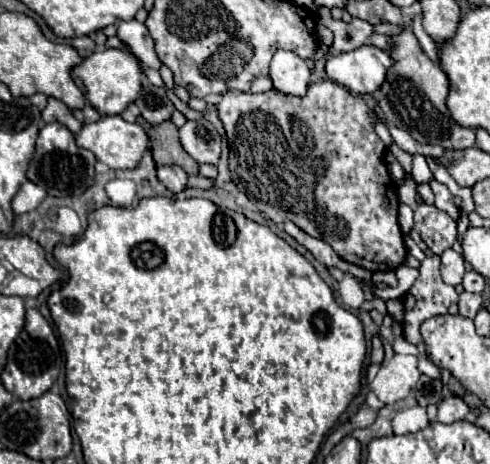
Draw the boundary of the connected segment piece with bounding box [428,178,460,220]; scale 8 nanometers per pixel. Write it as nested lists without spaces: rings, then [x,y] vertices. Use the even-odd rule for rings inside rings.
[[[432,178],[428,184],[430,184],[430,188],[432,188],[434,196],[436,196],[434,206],[436,206],[438,210],[450,214],[454,220],[458,220],[458,218],[460,218],[460,208],[454,204],[454,196],[452,196],[452,192],[446,188],[446,184],[438,182],[436,178]]]

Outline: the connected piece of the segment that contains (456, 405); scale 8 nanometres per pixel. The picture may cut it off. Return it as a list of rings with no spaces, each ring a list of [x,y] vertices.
[[[450,396],[438,406],[436,420],[442,424],[452,424],[456,420],[466,420],[466,418],[470,418],[470,406],[458,396]]]

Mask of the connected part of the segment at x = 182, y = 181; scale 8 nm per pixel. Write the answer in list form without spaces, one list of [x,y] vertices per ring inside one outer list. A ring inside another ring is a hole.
[[[158,166],[158,180],[174,194],[184,192],[188,186],[188,174],[180,166]]]

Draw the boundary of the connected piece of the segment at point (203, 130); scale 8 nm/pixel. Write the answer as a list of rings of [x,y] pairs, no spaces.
[[[206,118],[188,120],[180,128],[180,144],[198,164],[218,164],[220,134]]]

